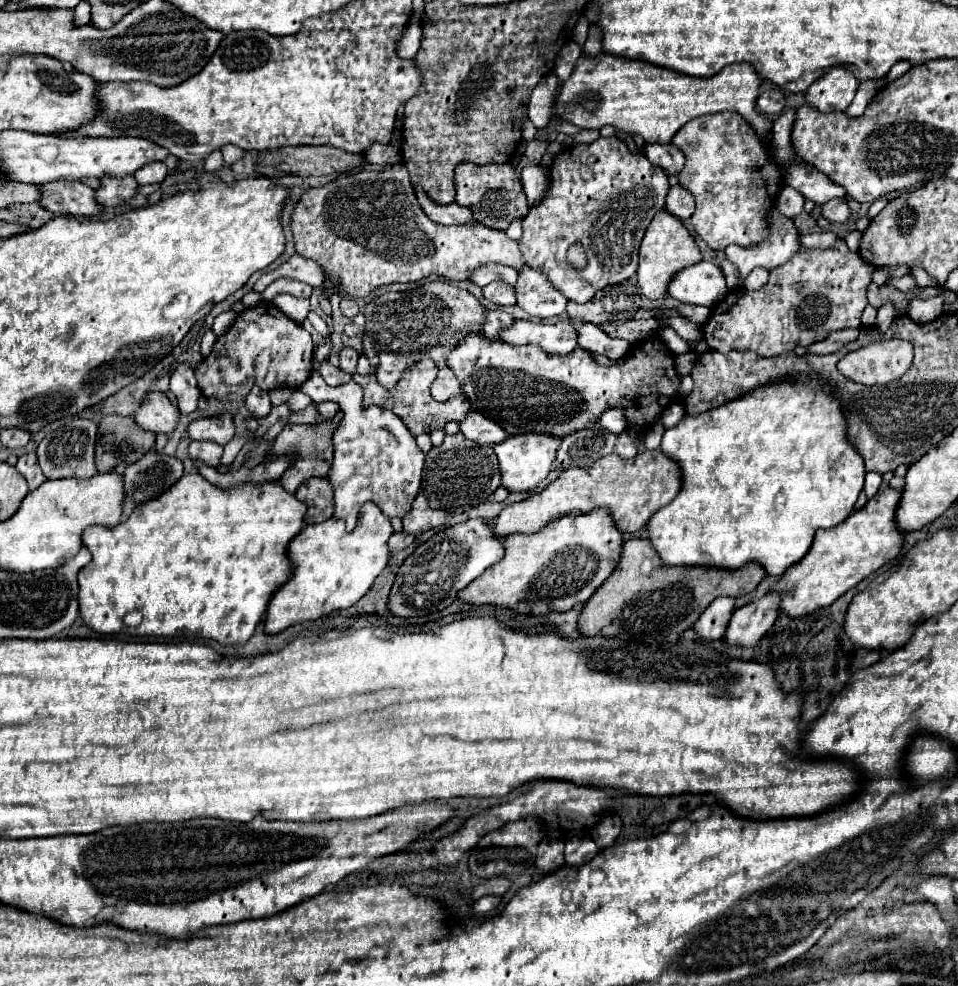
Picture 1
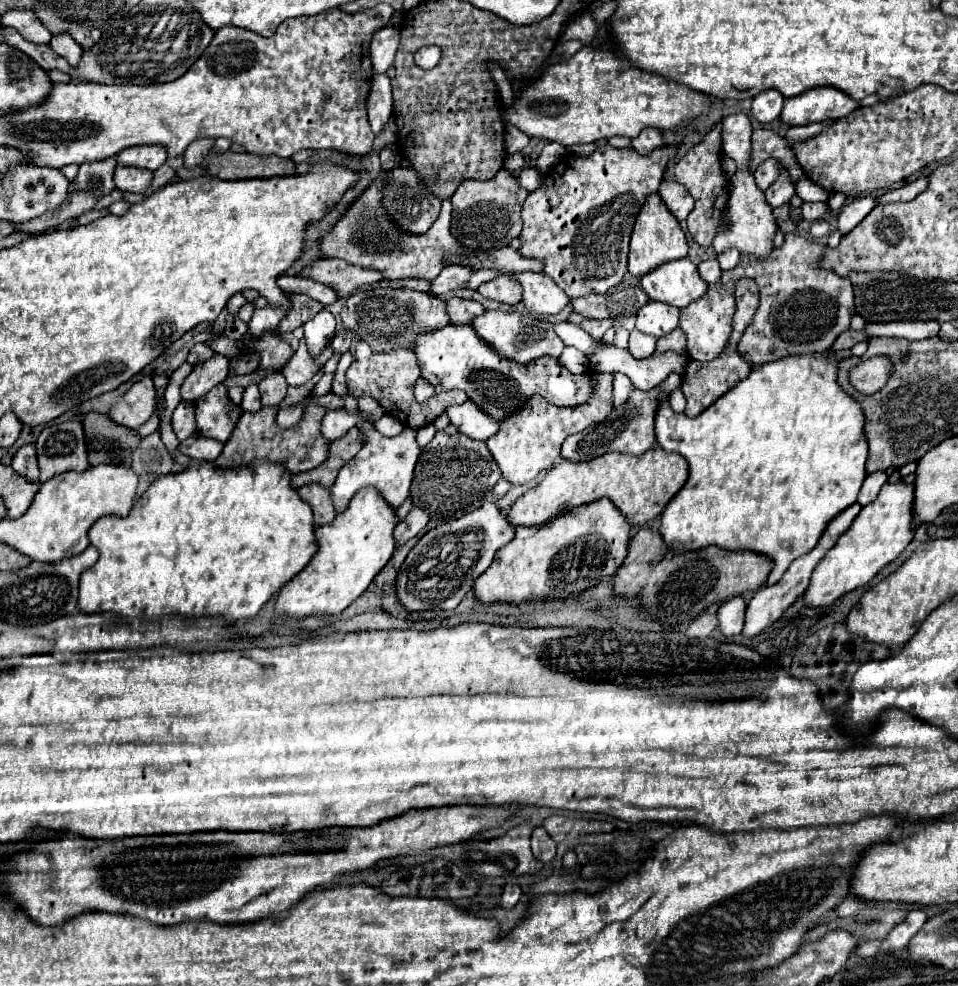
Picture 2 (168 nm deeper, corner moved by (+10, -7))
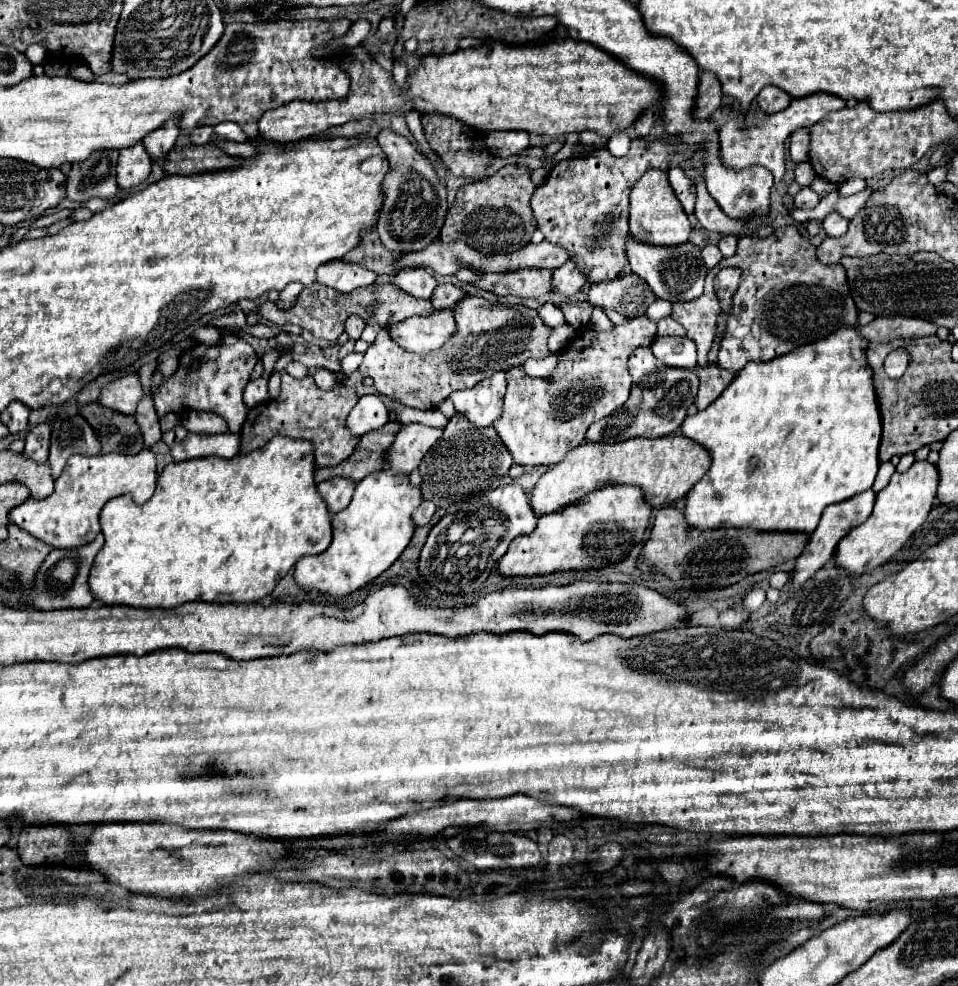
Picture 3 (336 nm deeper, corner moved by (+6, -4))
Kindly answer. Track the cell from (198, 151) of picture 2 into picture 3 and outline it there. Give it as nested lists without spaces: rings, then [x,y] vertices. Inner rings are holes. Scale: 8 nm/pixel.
[[[211,127],[195,129],[195,131],[191,133],[191,141],[193,141],[195,145],[205,145],[205,143],[211,141],[211,137],[213,137],[213,129],[211,129]]]

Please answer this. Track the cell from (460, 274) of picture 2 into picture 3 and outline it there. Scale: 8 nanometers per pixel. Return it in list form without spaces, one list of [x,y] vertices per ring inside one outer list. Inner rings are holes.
[[[415,267],[415,269],[403,269],[401,273],[395,275],[395,281],[393,281],[397,287],[401,287],[405,293],[411,293],[413,297],[419,297],[419,299],[431,299],[435,287],[437,287],[437,281],[435,277],[421,269],[421,267]]]

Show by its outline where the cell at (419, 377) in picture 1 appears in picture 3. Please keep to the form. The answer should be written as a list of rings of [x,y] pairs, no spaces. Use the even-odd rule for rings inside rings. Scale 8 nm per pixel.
[[[467,297],[455,305],[453,313],[457,321],[455,339],[435,355],[419,357],[403,351],[403,347],[391,341],[387,329],[381,329],[365,351],[363,363],[357,371],[361,377],[371,377],[381,395],[397,399],[407,407],[429,411],[453,391],[475,387],[493,373],[521,365],[525,359],[545,359],[549,355],[549,337],[553,329],[543,323],[537,309],[525,305],[491,305],[481,297]]]

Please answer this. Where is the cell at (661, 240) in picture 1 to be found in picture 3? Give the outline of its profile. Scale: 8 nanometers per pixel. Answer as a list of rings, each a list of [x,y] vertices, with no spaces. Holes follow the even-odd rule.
[[[659,169],[647,171],[631,191],[631,207],[629,207],[629,223],[631,223],[631,237],[635,241],[643,241],[649,245],[681,245],[689,241],[691,225],[689,219],[675,197],[673,189],[669,187],[667,173]]]

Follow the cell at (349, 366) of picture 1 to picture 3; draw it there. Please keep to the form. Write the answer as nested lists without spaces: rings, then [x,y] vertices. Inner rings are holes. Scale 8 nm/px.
[[[351,315],[345,323],[345,333],[349,335],[349,339],[359,339],[361,337],[361,331],[365,329],[365,321],[361,317],[355,317]]]

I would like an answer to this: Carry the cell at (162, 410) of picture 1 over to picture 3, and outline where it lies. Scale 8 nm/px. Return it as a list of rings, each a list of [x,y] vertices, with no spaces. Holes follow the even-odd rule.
[[[131,373],[119,381],[113,381],[101,389],[99,403],[103,407],[115,409],[117,413],[135,415],[137,403],[143,399],[143,385],[137,373]]]

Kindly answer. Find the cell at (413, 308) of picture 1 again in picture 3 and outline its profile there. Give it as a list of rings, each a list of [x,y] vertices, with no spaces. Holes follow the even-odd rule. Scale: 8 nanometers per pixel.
[[[313,283],[309,287],[305,287],[295,303],[293,309],[289,311],[281,311],[275,307],[275,303],[265,301],[261,303],[261,307],[257,311],[249,311],[247,313],[247,325],[255,325],[259,319],[269,319],[275,325],[299,325],[301,329],[307,329],[315,339],[325,339],[325,341],[335,341],[345,331],[345,321],[351,315],[361,317],[365,323],[377,323],[379,327],[391,327],[397,325],[399,321],[405,321],[407,317],[415,317],[415,315],[431,315],[435,309],[429,301],[411,297],[407,293],[403,293],[401,289],[395,289],[393,283],[375,283],[369,287],[361,287],[355,289],[351,293],[339,293],[335,289],[329,289],[325,285]]]

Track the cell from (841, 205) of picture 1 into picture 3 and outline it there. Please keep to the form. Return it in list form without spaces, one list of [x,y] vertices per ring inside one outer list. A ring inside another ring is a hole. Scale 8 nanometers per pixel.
[[[809,187],[801,189],[801,191],[795,195],[795,207],[797,207],[797,209],[813,209],[813,207],[819,205],[819,201],[821,201],[821,197],[819,197],[813,189],[809,189]]]

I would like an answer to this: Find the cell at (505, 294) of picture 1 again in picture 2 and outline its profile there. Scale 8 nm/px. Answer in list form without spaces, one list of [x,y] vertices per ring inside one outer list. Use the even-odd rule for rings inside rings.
[[[503,274],[503,276],[497,276],[495,280],[489,280],[485,284],[479,286],[479,292],[485,296],[485,298],[491,298],[491,300],[497,300],[497,302],[503,302],[503,304],[509,304],[509,306],[515,306],[521,302],[521,296],[523,296],[523,288],[517,280],[513,280],[511,276]]]

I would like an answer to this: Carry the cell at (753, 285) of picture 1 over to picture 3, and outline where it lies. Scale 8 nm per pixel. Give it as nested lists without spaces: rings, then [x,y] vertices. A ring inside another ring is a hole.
[[[725,235],[719,241],[719,249],[723,253],[723,257],[733,257],[735,249],[737,249],[737,235]]]

